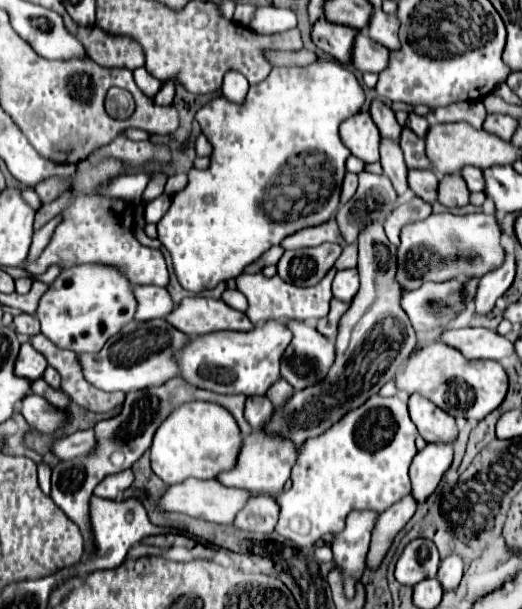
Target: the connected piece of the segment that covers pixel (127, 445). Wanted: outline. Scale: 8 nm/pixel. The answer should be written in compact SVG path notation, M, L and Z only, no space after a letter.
M174 377L160 387L148 387L148 389L142 389L142 391L128 393L122 413L112 417L112 419L100 421L94 427L96 439L98 439L96 451L88 457L76 457L76 459L70 459L70 461L60 461L54 467L50 497L80 527L80 531L84 535L84 547L86 549L92 547L92 533L88 533L88 501L92 497L94 487L110 473L130 469L132 463L136 463L142 457L142 453L146 449L150 449L152 437L154 437L156 429L160 427L160 423L172 413L172 409L176 409L176 407L180 407L182 403L188 403L188 401L218 403L234 415L234 419L236 419L244 437L248 437L252 433L252 427L244 419L244 401L246 401L244 395L220 395L220 393L212 393L212 391L206 391L206 389L196 389L194 385L188 385L182 377Z

